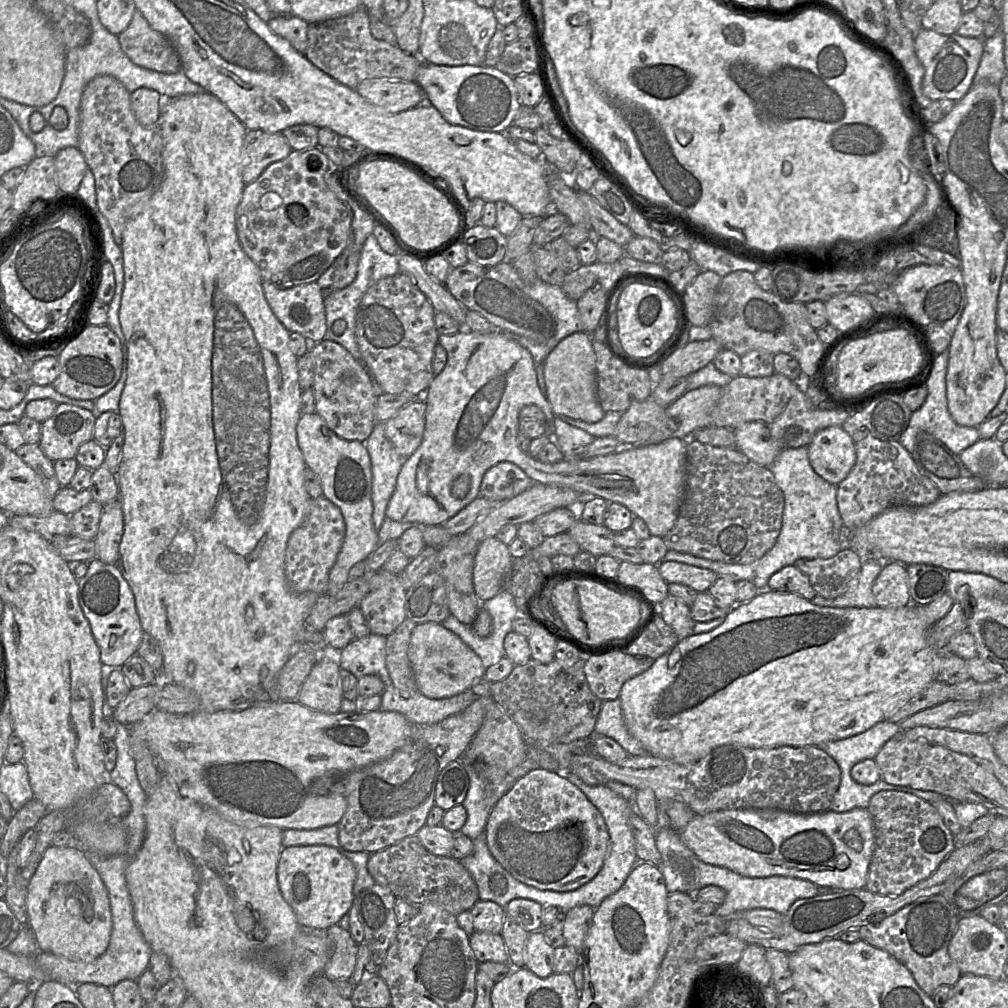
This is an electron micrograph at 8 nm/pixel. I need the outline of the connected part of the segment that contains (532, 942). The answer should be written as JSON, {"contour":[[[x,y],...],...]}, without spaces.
{"contour":[[[543,930],[529,933],[525,946],[525,968],[540,978],[554,973],[554,948],[548,944]]]}

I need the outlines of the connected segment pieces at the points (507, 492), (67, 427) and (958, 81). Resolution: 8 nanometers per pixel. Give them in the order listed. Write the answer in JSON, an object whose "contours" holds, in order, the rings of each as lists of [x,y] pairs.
{"contours":[[[[502,461],[483,475],[479,496],[493,501],[507,501],[527,490],[534,482],[517,465]]],[[[58,404],[54,413],[41,423],[39,446],[55,462],[75,458],[81,444],[93,438],[94,411],[71,404]]],[[[923,28],[914,37],[914,47],[925,69],[922,93],[934,101],[949,99],[958,102],[961,100],[972,87],[972,81],[983,54],[984,38],[964,37],[957,33],[943,35]]]]}

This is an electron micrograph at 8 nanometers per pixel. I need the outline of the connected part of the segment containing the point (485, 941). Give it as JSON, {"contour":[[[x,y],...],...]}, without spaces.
{"contour":[[[474,931],[469,944],[478,963],[508,963],[509,955],[501,934]]]}

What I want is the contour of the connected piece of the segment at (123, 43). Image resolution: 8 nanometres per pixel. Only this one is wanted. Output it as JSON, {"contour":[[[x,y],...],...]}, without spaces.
{"contour":[[[135,11],[128,27],[118,35],[121,49],[137,66],[161,73],[175,73],[181,69],[177,51],[171,42],[161,33],[154,30],[139,11]]]}

